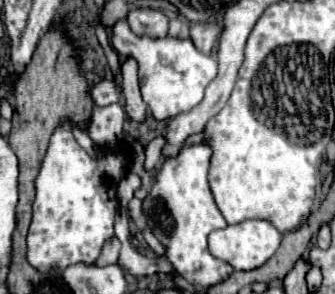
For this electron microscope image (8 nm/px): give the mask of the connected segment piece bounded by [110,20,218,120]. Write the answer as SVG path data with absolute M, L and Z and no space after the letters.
M118 20L112 28L110 40L114 40L114 48L122 58L134 58L138 62L142 98L156 120L166 120L192 110L204 98L204 88L210 84L210 80L214 80L218 72L216 58L202 54L190 38L182 40L172 36L136 36L126 20Z

